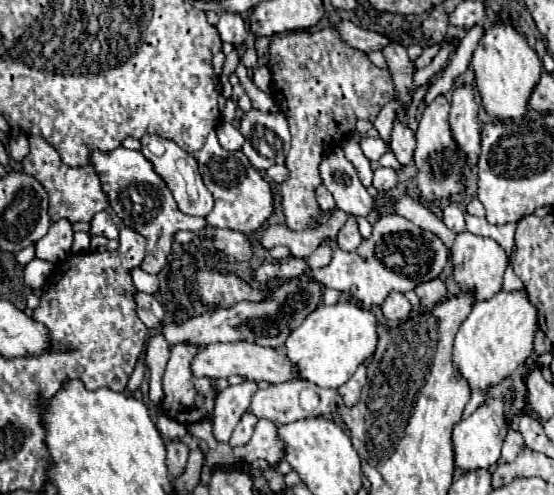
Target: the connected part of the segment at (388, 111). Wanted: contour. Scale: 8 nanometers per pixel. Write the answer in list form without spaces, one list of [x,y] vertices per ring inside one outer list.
[[[393,98],[393,100],[381,110],[381,114],[377,116],[377,120],[373,122],[373,126],[379,130],[379,134],[381,134],[381,138],[383,138],[385,142],[389,142],[389,138],[391,138],[391,128],[393,128],[393,118],[395,118],[397,106],[399,106],[399,102]]]

